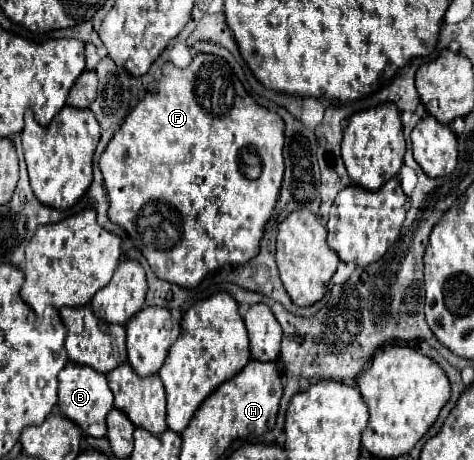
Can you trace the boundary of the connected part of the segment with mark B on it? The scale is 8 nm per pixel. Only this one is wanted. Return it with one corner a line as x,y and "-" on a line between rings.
69,362
58,374
58,406
61,414
69,420
73,420
87,436
103,438
107,434
105,416
113,410
113,392
105,380
105,374
89,368

